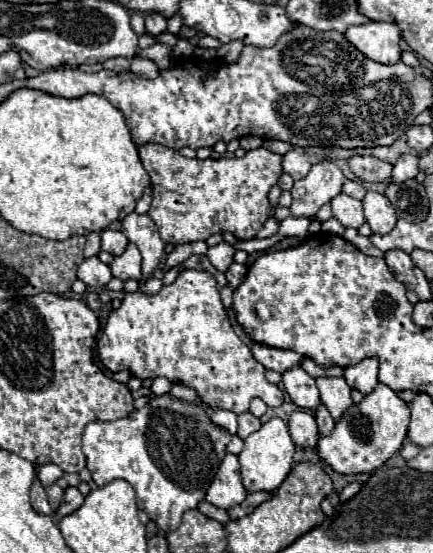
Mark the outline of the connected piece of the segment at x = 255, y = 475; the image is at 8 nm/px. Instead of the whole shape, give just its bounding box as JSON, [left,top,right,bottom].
[238,416,296,492]

